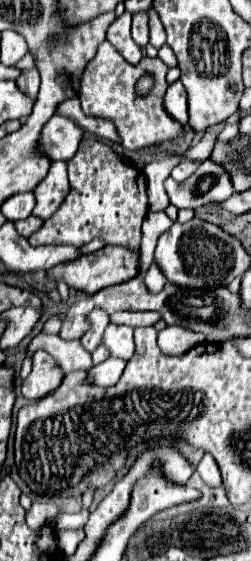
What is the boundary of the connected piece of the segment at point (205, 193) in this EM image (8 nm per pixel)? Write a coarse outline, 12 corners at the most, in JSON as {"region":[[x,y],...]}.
{"region":[[205,160],[185,182],[165,180],[169,202],[181,208],[221,204],[229,176]]}

